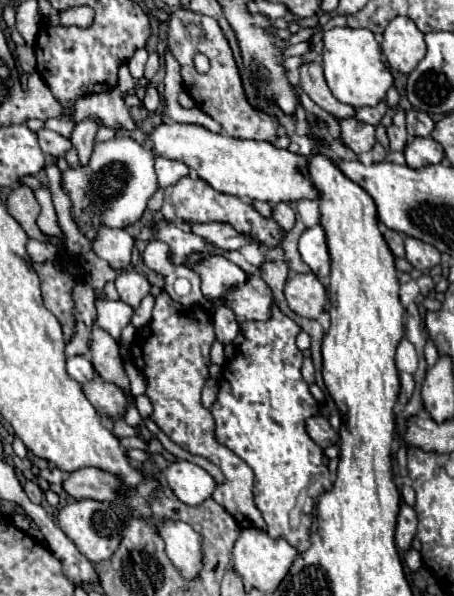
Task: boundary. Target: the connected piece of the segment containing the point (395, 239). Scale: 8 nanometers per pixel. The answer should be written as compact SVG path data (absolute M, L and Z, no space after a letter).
M382 226L382 234L384 234L384 240L388 242L388 246L390 246L390 250L394 252L394 256L396 258L404 258L404 234L398 234L398 232L394 232L394 230L390 230L390 228L384 228Z

